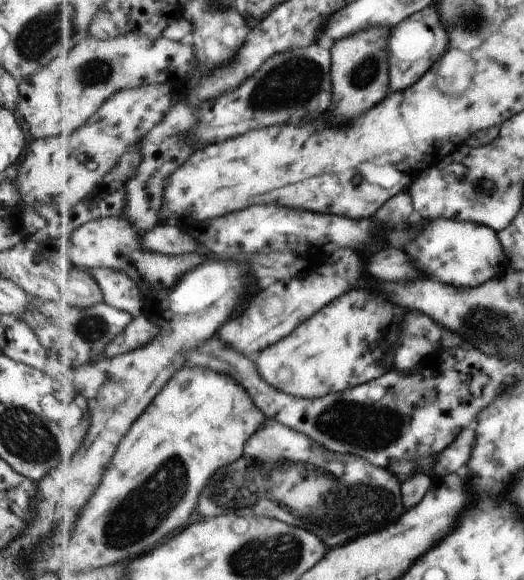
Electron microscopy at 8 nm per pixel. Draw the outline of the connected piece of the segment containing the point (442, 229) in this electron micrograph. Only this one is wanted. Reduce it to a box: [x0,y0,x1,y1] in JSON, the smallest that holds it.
[408,218,506,287]

